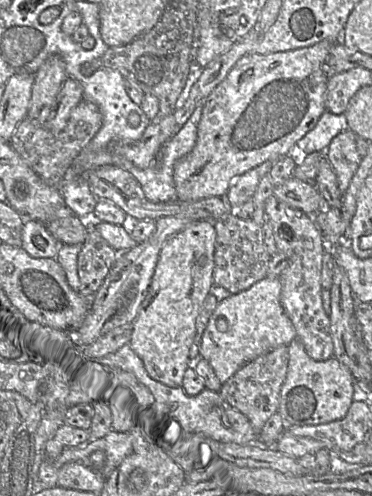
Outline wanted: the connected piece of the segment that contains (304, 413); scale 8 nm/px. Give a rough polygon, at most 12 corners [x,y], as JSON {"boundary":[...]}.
{"boundary":[[288,346],[284,431],[342,420],[354,378],[336,358]]}

